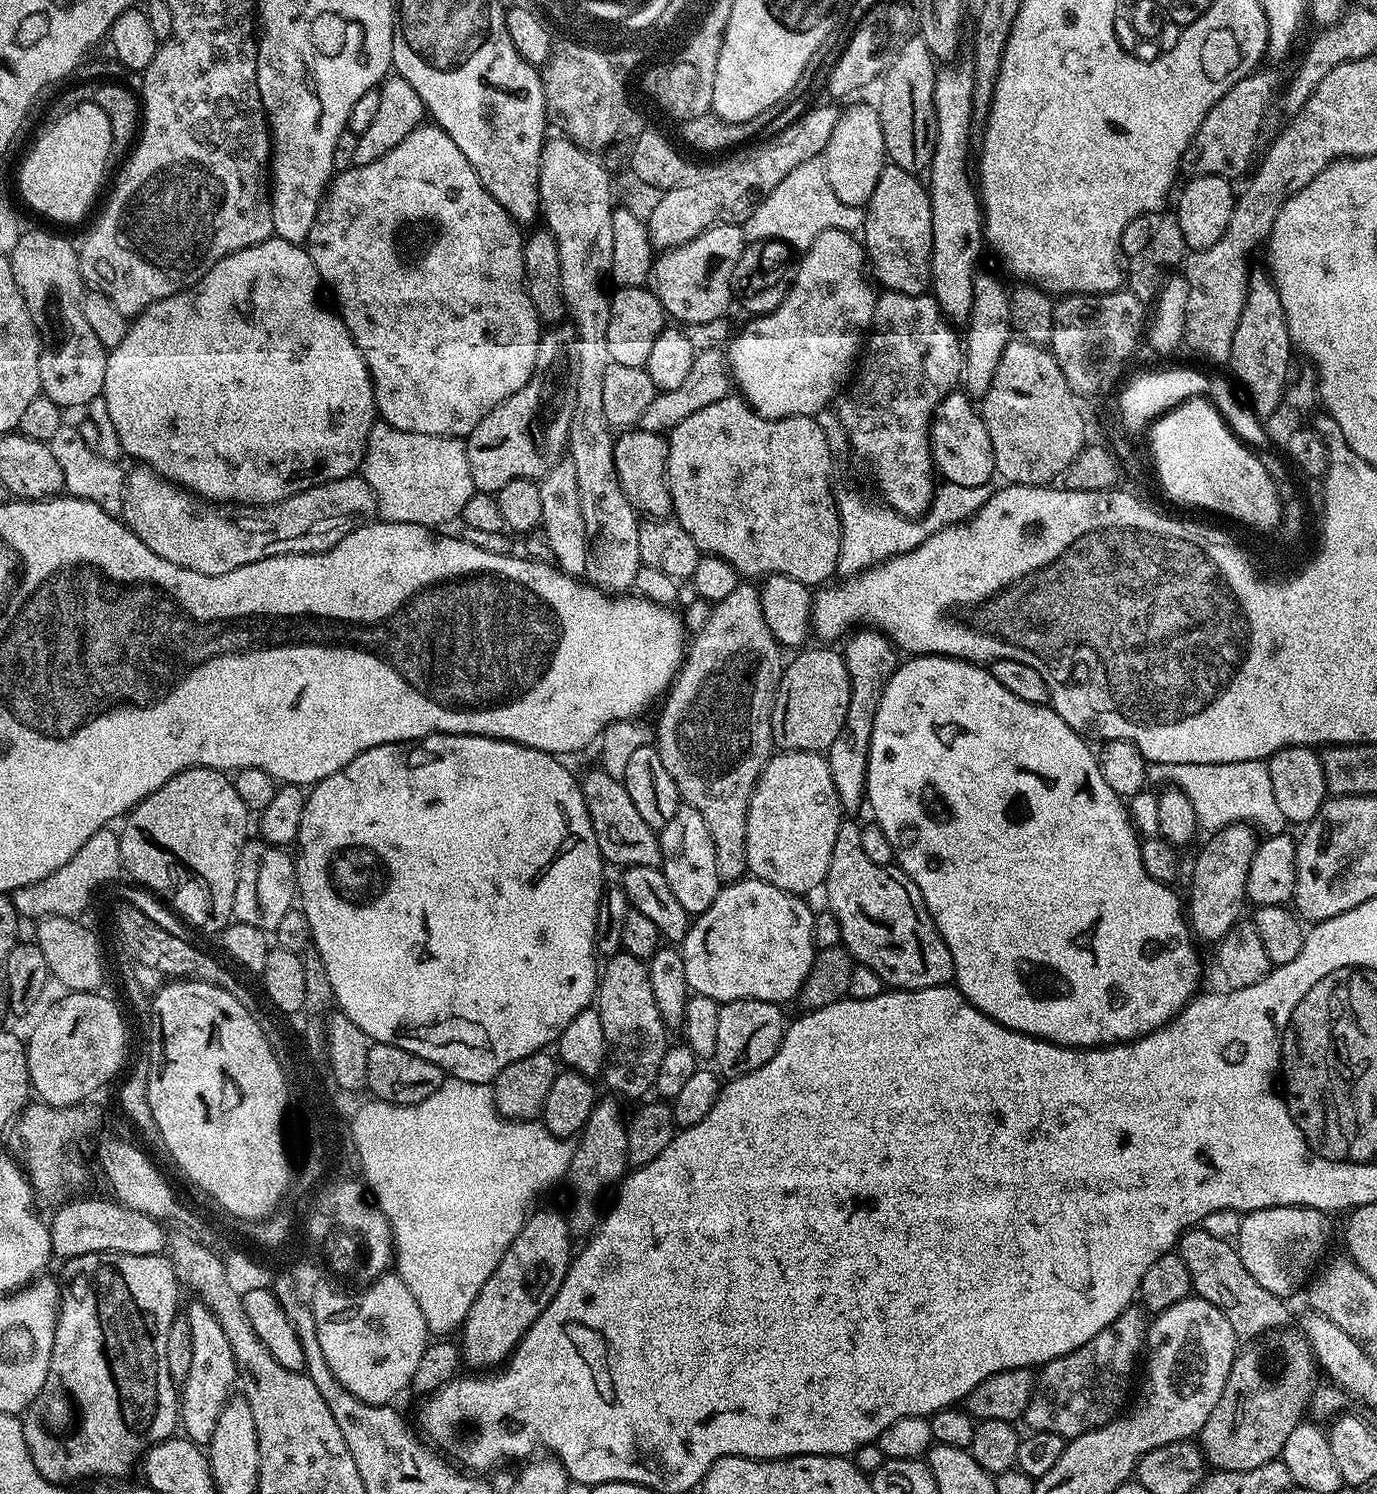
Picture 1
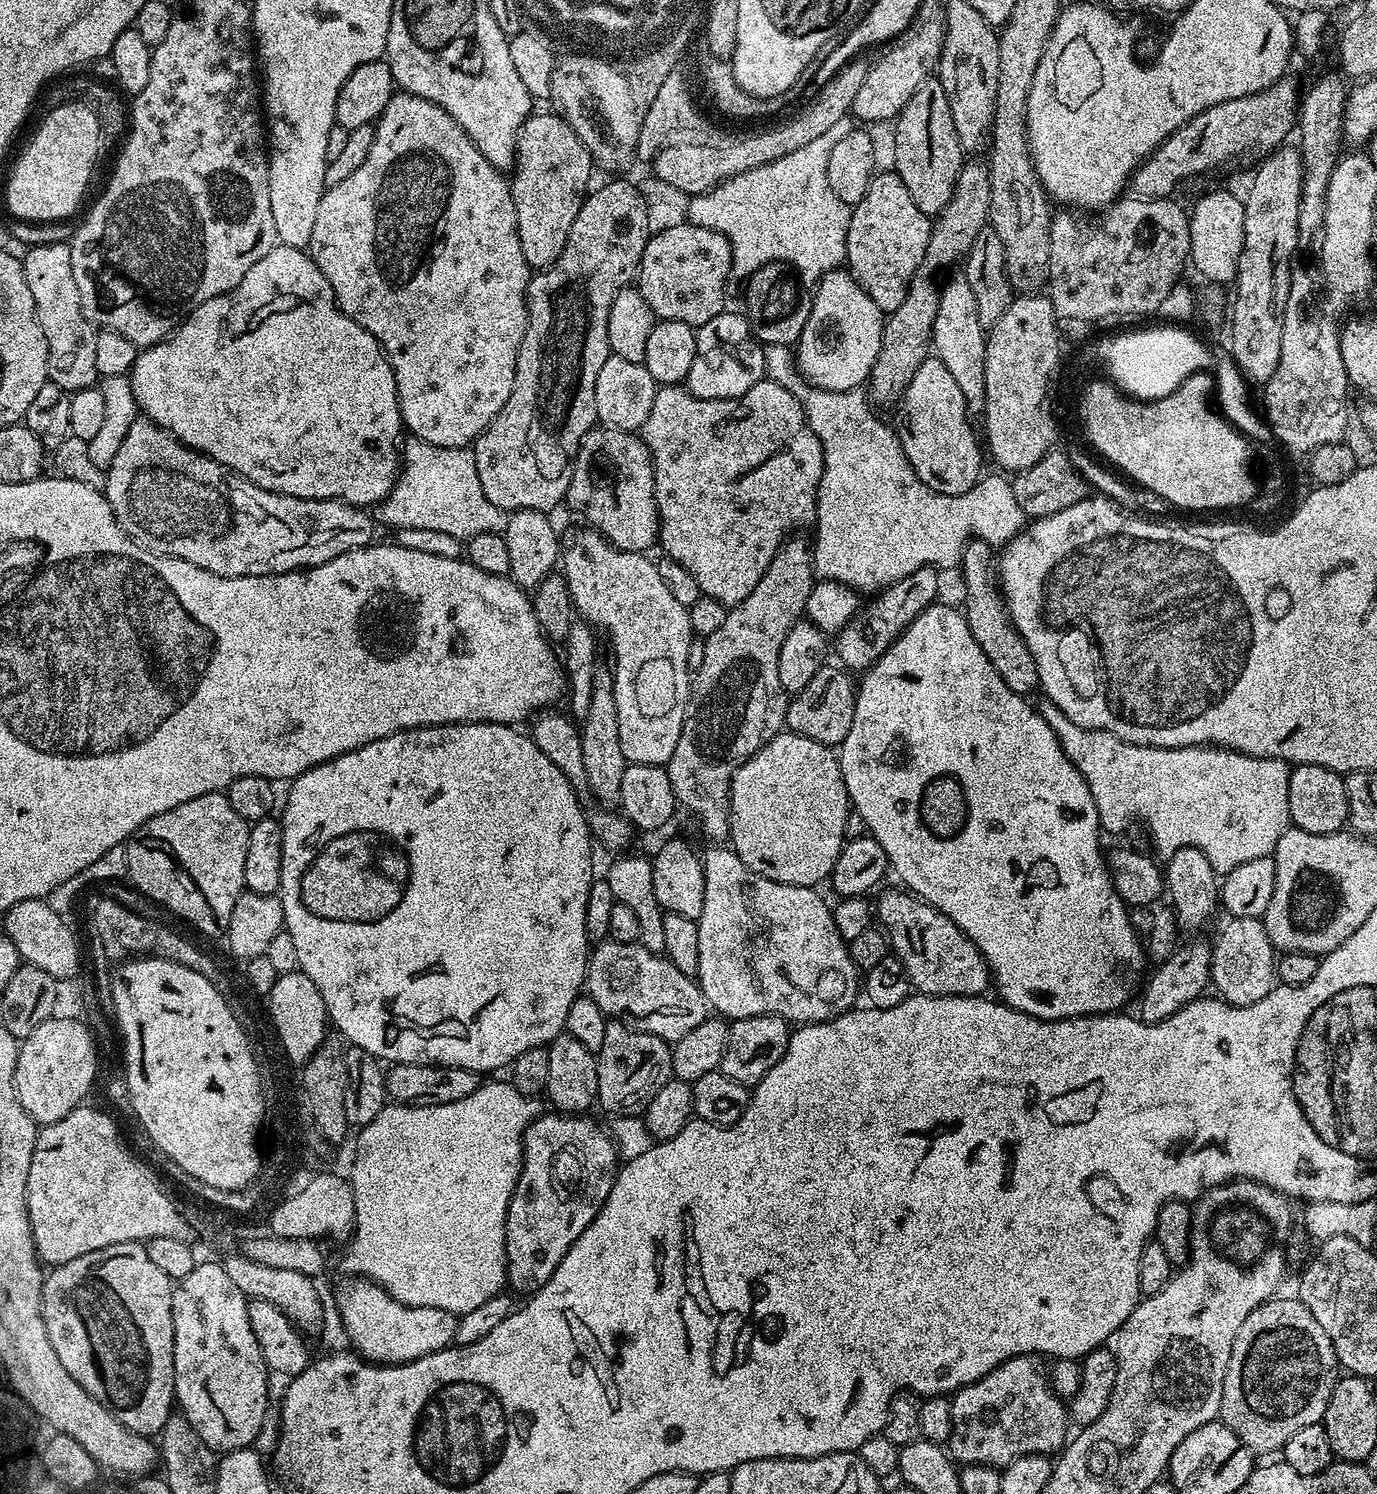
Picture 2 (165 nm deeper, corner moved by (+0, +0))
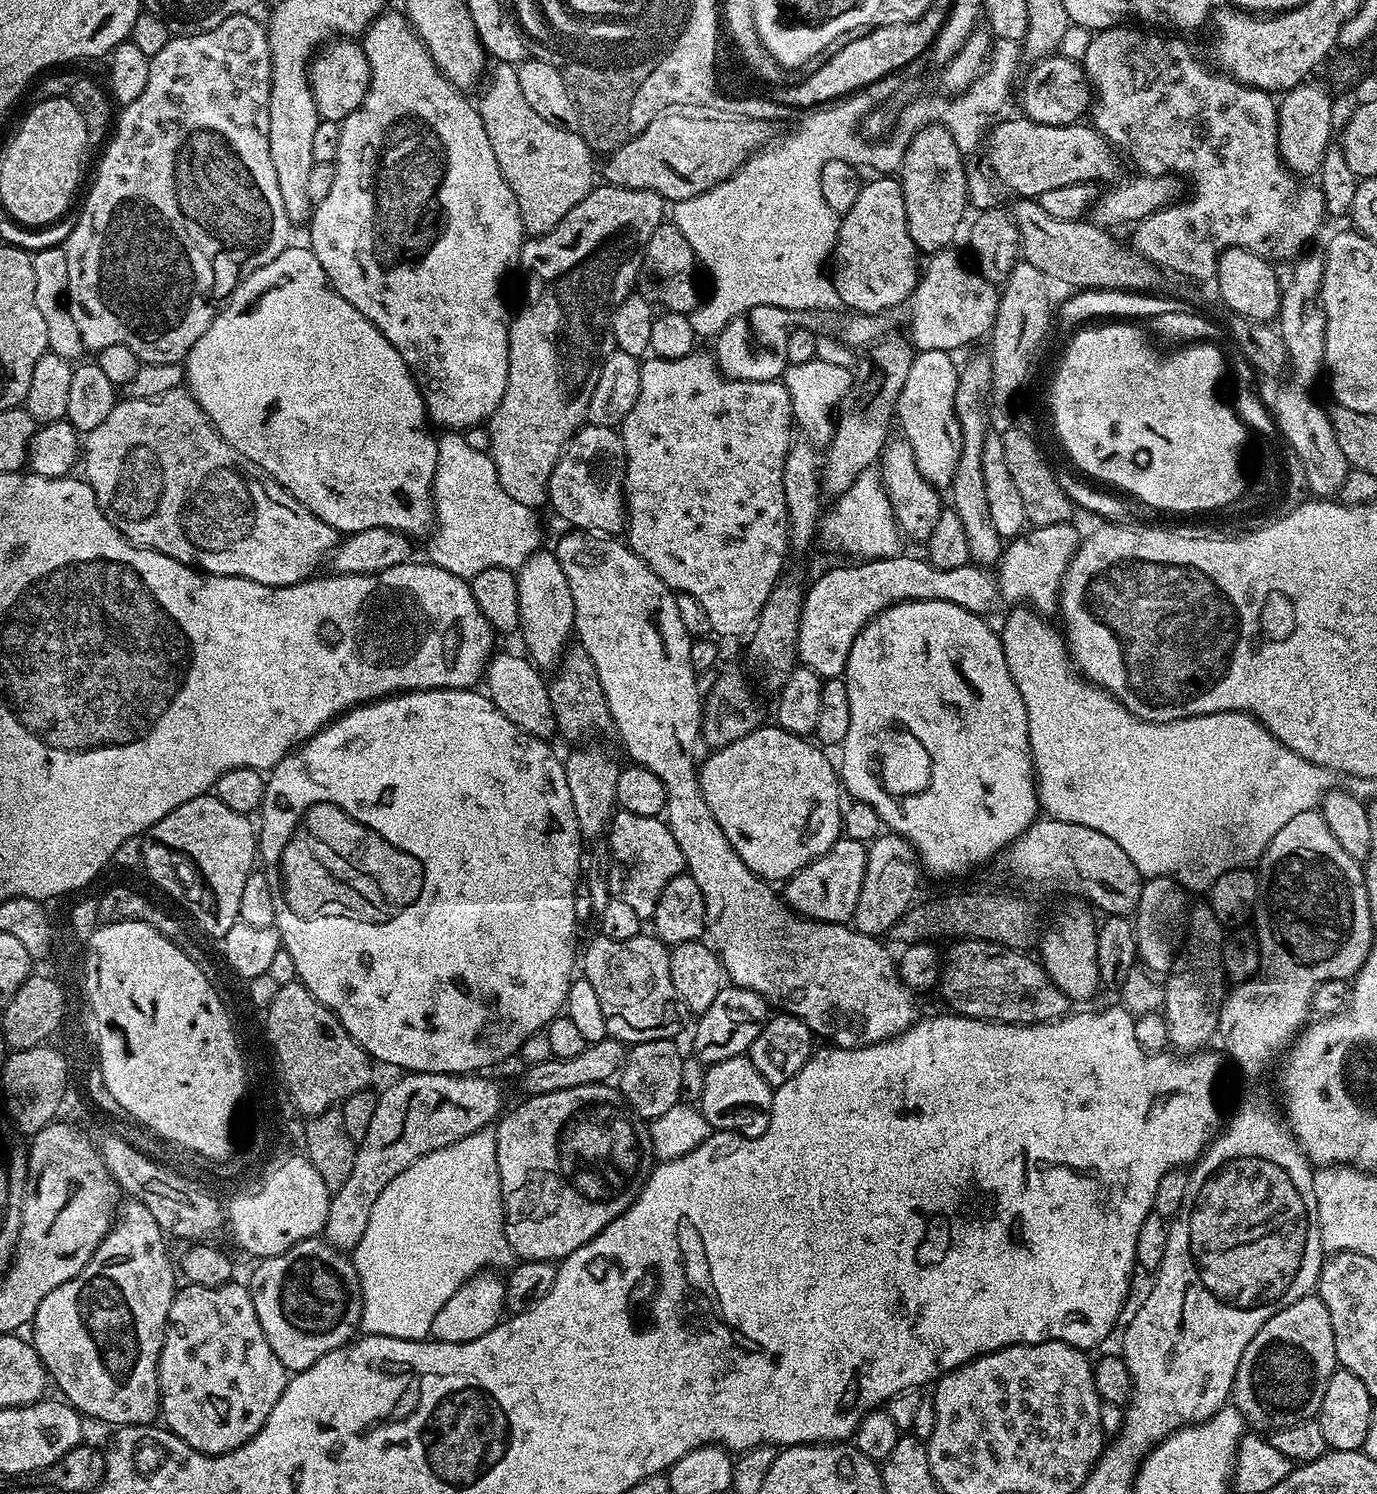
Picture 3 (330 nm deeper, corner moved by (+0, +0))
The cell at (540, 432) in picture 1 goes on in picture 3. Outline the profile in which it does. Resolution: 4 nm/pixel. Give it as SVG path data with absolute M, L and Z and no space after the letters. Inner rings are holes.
M607 182L601 183L599 186L593 187L590 194L586 194L586 198L582 198L582 202L578 202L578 206L574 206L574 210L570 210L570 214L566 214L566 218L562 218L558 222L558 226L554 226L554 230L547 232L545 236L533 236L525 239L524 245L520 247L520 259L518 261L519 271L524 271L524 301L520 304L520 309L515 309L514 315L511 317L508 326L508 377L506 378L506 390L502 394L502 402L496 407L496 413L492 415L492 419L487 421L486 427L488 430L488 447L487 451L492 457L494 466L498 470L498 480L502 482L502 490L506 490L506 494L510 494L510 498L514 498L514 502L522 502L522 506L531 508L533 510L540 510L540 507L545 507L548 504L548 483L550 482L550 474L554 470L554 466L558 462L558 458L563 454L564 447L571 440L574 433L579 428L585 427L588 420L588 407L590 406L590 398L594 394L594 386L598 382L598 374L600 367L604 361L604 357L608 356L614 350L614 341L612 338L612 310L616 305L625 300L627 296L633 295L635 286L638 284L638 277L640 276L640 267L644 264L644 255L646 254L646 246L650 242L650 238L654 238L654 230L658 230L660 225L666 220L666 201L664 197L658 195L656 192L650 190L642 190L641 188L617 188L615 184Z

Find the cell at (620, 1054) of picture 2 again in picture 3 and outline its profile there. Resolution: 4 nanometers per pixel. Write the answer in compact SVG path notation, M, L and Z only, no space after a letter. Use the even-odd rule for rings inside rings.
M671 1039L651 1040L631 1045L619 1068L618 1091L624 1097L625 1105L637 1117L639 1117L638 1115L645 1116L645 1121L650 1122L654 1118L666 1114L666 1110L670 1110L670 1106L681 1103L682 1062L685 1057L676 1049L676 1043L675 1039Z

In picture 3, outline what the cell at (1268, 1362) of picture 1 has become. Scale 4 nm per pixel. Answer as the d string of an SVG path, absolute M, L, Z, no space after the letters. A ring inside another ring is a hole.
M1309 1294L1286 1306L1286 1310L1278 1310L1250 1338L1236 1367L1230 1400L1242 1414L1245 1425L1253 1424L1256 1427L1253 1429L1289 1428L1319 1413L1326 1382L1330 1382L1336 1371L1330 1314L1319 1295Z

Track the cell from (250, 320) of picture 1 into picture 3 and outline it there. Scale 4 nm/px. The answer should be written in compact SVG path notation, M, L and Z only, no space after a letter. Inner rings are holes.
M286 247L282 254L278 254L278 258L274 258L274 262L266 262L266 266L245 276L227 303L217 311L206 334L202 334L198 342L194 342L182 363L188 395L198 402L198 406L202 406L209 422L216 427L218 434L222 434L222 438L226 438L226 442L230 442L233 452L243 456L265 477L282 485L295 500L306 506L306 510L322 518L326 526L341 534L389 528L402 532L409 538L424 536L427 532L429 535L433 531L432 483L438 466L437 437L428 433L428 411L416 380L410 374L406 362L402 362L402 354L398 354L398 350L390 346L390 342L386 342L384 335L369 320L362 318L362 314L358 314L358 310L354 310L354 306L346 302L346 298L342 298L342 294L332 289L332 284L326 278L311 247Z

